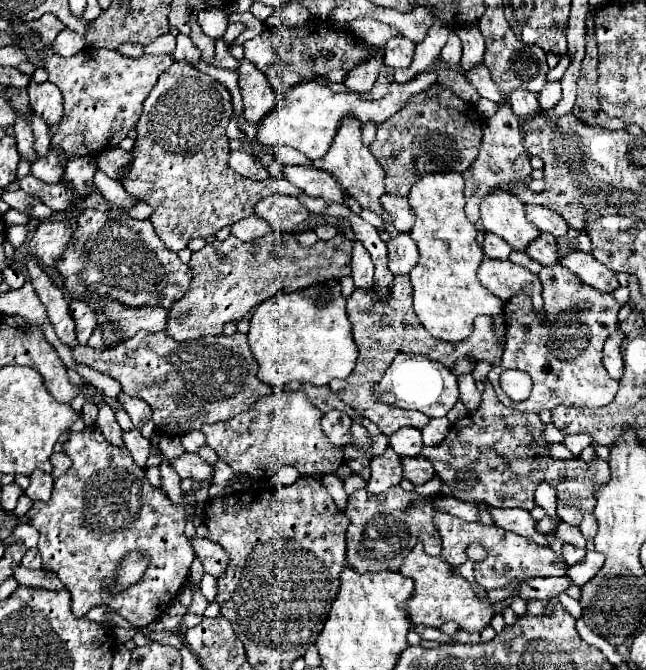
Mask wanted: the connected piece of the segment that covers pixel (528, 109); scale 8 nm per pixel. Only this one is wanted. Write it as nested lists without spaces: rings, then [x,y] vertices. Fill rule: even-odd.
[[[514,90],[514,92],[510,94],[510,104],[512,104],[512,112],[514,112],[520,120],[526,120],[526,118],[530,118],[532,114],[540,112],[536,94],[526,92],[526,90]]]

